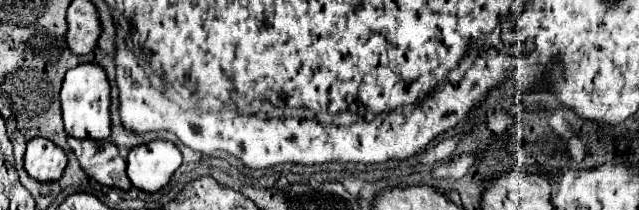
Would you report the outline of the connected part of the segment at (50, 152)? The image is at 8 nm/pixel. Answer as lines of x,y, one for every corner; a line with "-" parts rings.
35,138
27,144
25,152
25,170
31,178
39,182
55,182
59,176
63,176
63,170
67,166
65,152
51,144
51,140

